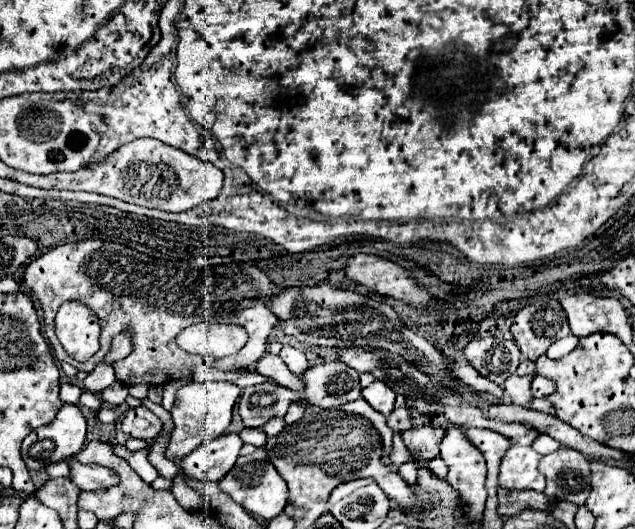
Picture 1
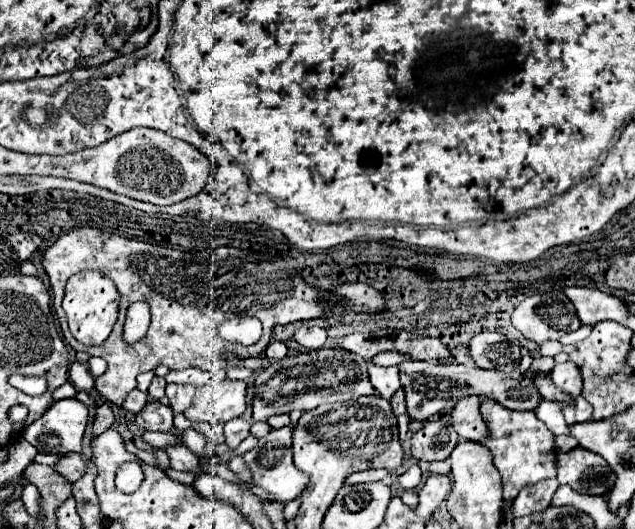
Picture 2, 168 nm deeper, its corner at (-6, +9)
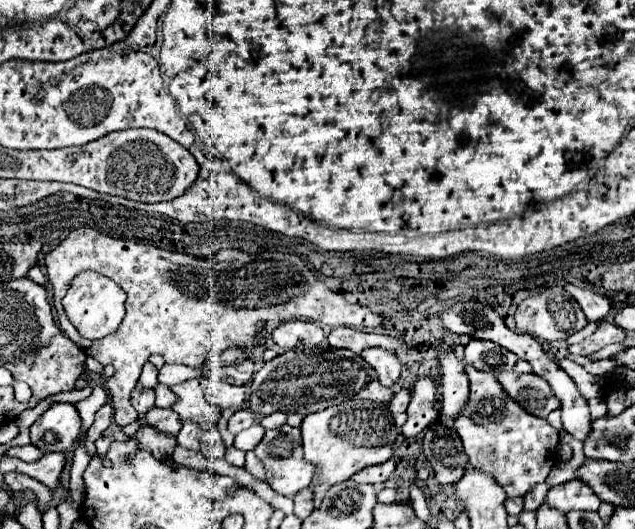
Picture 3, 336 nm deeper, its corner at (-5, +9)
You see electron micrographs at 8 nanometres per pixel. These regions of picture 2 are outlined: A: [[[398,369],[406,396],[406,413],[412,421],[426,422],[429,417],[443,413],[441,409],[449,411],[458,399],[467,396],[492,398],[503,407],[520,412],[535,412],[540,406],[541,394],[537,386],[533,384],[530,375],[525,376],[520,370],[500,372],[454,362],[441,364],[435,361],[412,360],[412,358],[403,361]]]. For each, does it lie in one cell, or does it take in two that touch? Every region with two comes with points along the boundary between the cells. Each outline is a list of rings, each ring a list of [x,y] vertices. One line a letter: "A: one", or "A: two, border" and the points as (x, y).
A: one

